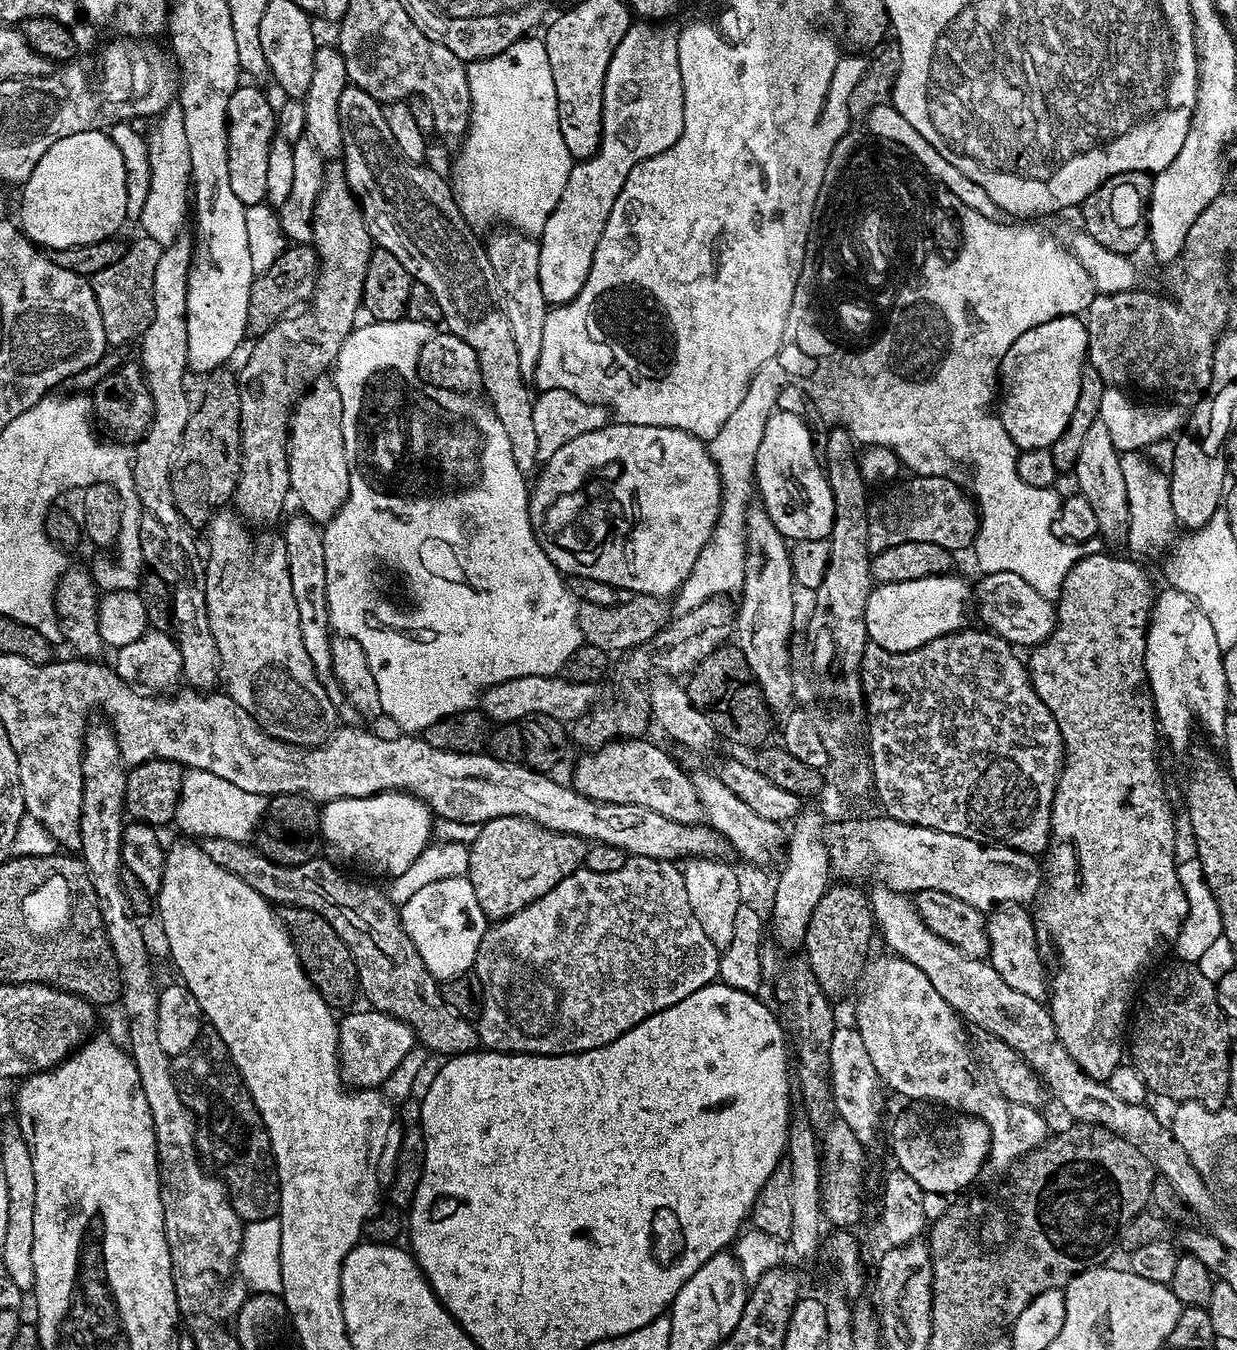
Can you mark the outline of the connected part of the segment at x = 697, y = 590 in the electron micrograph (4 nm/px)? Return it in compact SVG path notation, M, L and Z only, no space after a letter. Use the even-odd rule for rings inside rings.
M748 391L746 398L742 398L738 410L734 410L734 414L730 414L730 418L722 422L718 434L707 441L708 452L718 466L722 486L720 513L711 538L706 542L702 554L698 556L698 562L694 564L694 570L686 578L686 582L675 597L674 608L677 613L689 612L708 600L728 594L724 592L736 594L743 589L744 563L746 562L746 514L753 503L756 455L758 446L762 442L766 419L764 396L756 391Z

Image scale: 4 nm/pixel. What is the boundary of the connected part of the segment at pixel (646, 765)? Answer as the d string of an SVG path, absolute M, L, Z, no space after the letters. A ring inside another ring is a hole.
M625 738L589 751L572 772L571 787L598 802L646 806L674 822L698 824L704 820L702 802L694 790L691 775L683 772L662 749L648 738Z

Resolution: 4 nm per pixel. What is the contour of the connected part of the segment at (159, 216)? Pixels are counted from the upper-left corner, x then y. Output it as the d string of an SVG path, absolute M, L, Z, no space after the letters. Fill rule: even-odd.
M173 102L155 121L156 129L147 133L148 153L150 154L150 194L138 227L159 246L172 244L181 235L184 215L190 212L190 185L192 167L190 166L190 146L186 142L186 122L179 103Z

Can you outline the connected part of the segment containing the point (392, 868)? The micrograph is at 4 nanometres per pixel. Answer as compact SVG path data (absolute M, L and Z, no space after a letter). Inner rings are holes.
M379 792L366 798L327 801L320 808L320 835L344 860L353 860L380 876L391 878L422 854L432 836L432 813L428 805L407 792Z

